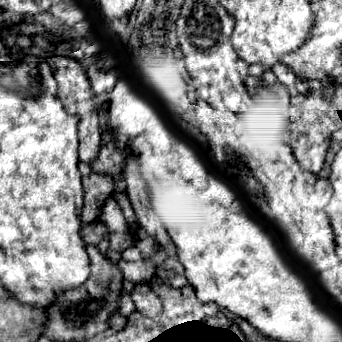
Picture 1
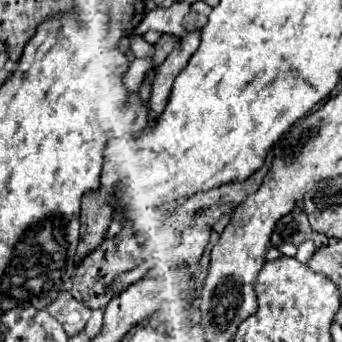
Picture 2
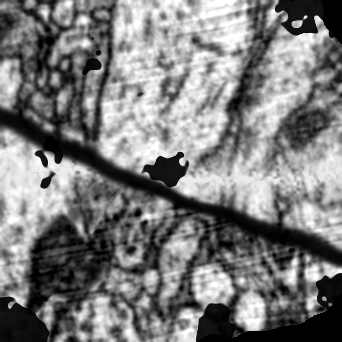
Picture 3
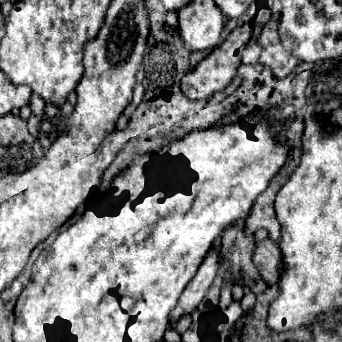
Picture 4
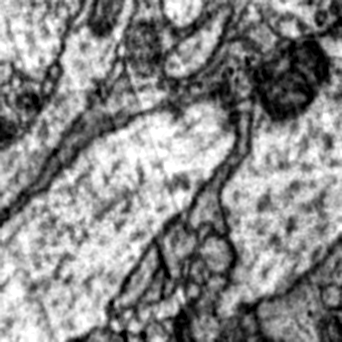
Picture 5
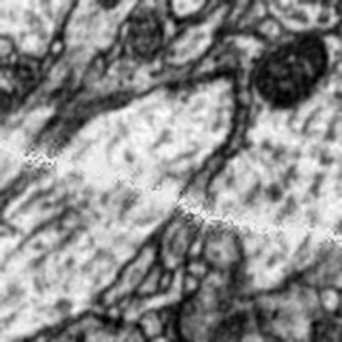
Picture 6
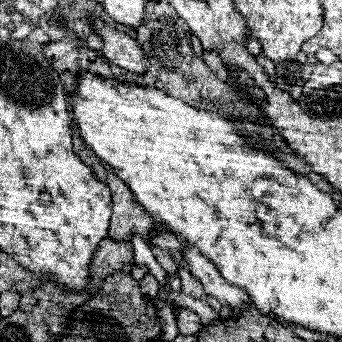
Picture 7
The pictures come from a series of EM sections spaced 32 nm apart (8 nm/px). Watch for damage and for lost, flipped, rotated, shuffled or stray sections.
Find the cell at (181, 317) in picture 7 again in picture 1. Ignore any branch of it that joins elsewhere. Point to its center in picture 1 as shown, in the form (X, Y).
(145, 301)

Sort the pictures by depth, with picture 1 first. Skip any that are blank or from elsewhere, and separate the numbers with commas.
1, 2, 3, 4, 5, 6, 7

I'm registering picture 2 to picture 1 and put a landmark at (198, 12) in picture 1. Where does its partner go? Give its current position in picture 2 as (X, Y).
(221, 314)

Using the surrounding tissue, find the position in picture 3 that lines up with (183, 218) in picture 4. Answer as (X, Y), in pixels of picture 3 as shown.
(131, 134)

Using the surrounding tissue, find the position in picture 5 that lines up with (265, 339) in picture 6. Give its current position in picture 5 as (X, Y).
(272, 340)

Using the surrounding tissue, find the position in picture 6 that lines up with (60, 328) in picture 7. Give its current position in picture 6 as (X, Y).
(280, 325)

